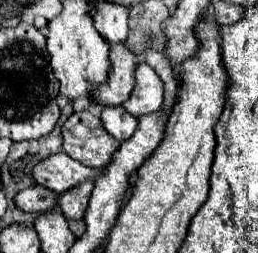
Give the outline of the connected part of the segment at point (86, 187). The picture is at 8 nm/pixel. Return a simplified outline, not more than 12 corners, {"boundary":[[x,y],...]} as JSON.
{"boundary":[[94,183],[70,189],[58,197],[68,219],[82,221]]}

